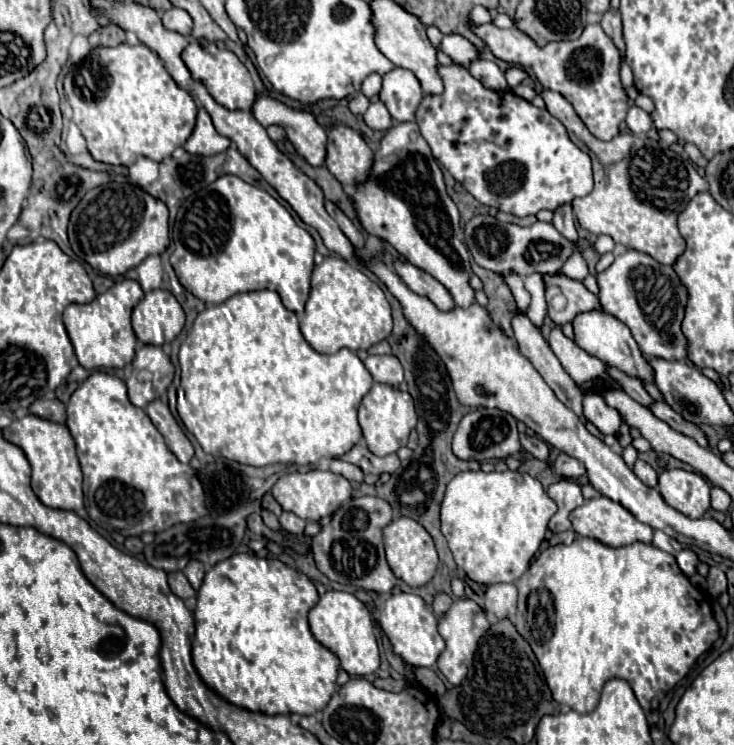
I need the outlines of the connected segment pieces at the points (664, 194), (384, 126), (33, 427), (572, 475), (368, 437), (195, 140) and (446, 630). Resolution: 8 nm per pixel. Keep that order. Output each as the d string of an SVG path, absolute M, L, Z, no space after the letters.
M521 83L513 87L513 93L527 101L541 95L547 111L567 127L573 143L595 159L593 191L585 197L573 199L573 213L579 225L593 235L609 235L615 243L621 243L627 249L643 251L657 263L675 263L685 251L685 239L677 229L677 217L699 191L709 191L707 181L697 173L695 165L649 137L619 133L611 141L595 139L575 113L573 105L557 91L543 89L537 93L533 87Z
M381 101L371 103L369 109L365 111L363 119L365 119L365 123L367 123L371 129L375 129L375 131L387 131L387 129L393 125L391 115L389 115L389 111L385 109L385 105L383 105Z
M25 415L23 419L15 419L11 427L3 429L7 441L19 445L25 451L25 457L31 463L31 487L43 505L65 511L83 509L83 473L77 461L77 451L71 433L65 425L53 423L47 419L39 419L35 415Z
M559 453L557 461L555 461L555 471L557 471L557 475L561 475L565 479L577 479L577 477L583 477L587 473L583 463L569 457L567 453Z
M375 383L371 387L371 391L361 401L361 407L359 407L359 425L363 429L365 443L367 443L367 447L369 447L369 451L373 455L383 457L383 455L395 453L399 447L407 445L409 433L417 425L417 413L415 413L415 405L413 405L411 395L405 393L405 391L399 391L395 387Z
M201 107L197 113L197 125L191 133L191 137L185 141L185 151L193 153L193 155L217 155L227 151L227 147L231 145L231 141L223 135L219 135L211 123L209 113Z
M467 597L455 599L451 603L451 607L443 615L437 617L437 625L439 625L441 637L445 639L445 645L447 645L445 651L437 659L437 667L447 677L447 681L451 685L459 685L465 679L465 675L467 675L467 671L469 671L469 667L473 663L473 657L475 657L475 651L479 647L481 637L489 631L491 625L487 621L485 611L475 601L471 601Z

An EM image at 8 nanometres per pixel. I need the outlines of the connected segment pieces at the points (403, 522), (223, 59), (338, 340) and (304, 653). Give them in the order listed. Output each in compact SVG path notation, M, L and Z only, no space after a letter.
M401 517L397 521L391 521L383 529L383 543L385 543L385 553L387 553L389 567L409 587L421 587L421 585L425 585L427 581L433 579L435 569L439 565L435 543L433 543L431 535L427 533L427 529L419 523L415 523L415 519Z
M191 39L189 45L187 45L187 49L183 51L183 61L185 61L187 69L191 71L191 75L205 85L205 89L209 91L209 95L219 105L223 105L227 109L251 111L251 105L253 105L255 97L257 97L255 85L253 85L253 79L251 79L247 67L237 59L235 53L231 53L227 49L219 49L217 45L209 43L209 41L197 41L197 43L193 43L193 39Z
M339 255L325 257L325 261L315 267L313 279L311 279L311 295L307 299L305 313L301 319L301 333L317 353L335 353L341 347L347 347L351 351L359 351L359 349L367 351L375 343L381 343L383 339L387 339L391 335L391 327L393 327L391 307L385 299L385 293L365 273L351 267L347 261L339 259Z
M237 553L213 565L203 579L203 587L197 591L195 639L191 653L193 665L203 683L229 703L255 713L313 715L321 711L335 693L339 659L315 641L309 631L307 615L317 601L319 593L311 579L279 559Z

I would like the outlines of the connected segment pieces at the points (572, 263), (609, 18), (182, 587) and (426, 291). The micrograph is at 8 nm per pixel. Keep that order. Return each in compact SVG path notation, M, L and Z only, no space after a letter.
M577 253L577 255L573 255L565 265L563 265L563 269L561 269L567 277L571 277L571 279L577 279L577 281L583 281L587 275L589 275L589 269L587 269L587 263L583 261L583 257Z
M609 9L603 19L601 19L601 27L603 31L611 37L611 41L615 43L615 47L619 49L619 53L623 55L625 53L625 43L623 43L623 35L621 35L621 15L619 11L613 11Z
M181 571L169 573L169 587L171 587L171 591L173 591L177 597L181 597L181 599L195 597L195 589L189 585L187 577L185 577Z
M399 259L393 263L397 275L403 279L403 283L407 283L407 287L411 287L411 291L415 291L417 295L423 295L425 299L431 299L431 303L435 303L435 307L439 307L441 311L451 311L451 307L455 307L449 291L435 281L431 275L427 275L425 271L413 267L411 263Z

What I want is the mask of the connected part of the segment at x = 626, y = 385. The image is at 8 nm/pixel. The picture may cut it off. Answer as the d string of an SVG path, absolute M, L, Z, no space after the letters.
M607 365L607 375L631 397L631 399L635 399L637 403L641 403L641 405L649 405L653 399L647 395L647 391L643 389L643 383L639 381L639 379L635 379L635 377L629 377L627 373L623 373L623 371L619 371L617 367L611 367L611 365Z

